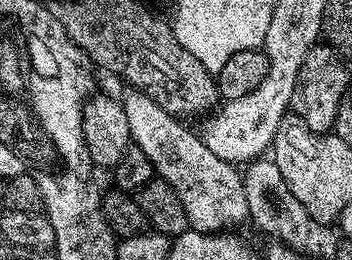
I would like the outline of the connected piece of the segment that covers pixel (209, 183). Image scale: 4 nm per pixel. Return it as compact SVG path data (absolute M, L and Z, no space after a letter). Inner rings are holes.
M126 89L123 105L127 112L127 124L132 145L147 152L156 177L171 184L187 212L192 229L204 234L224 233L248 221L246 193L243 190L243 176L238 167L216 156L207 148L200 133L181 126L182 119L165 110L151 96L140 90Z

